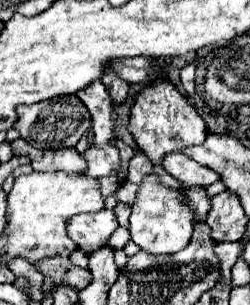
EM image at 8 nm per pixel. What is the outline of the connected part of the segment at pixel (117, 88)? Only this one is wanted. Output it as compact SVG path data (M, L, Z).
M105 73L105 77L101 77L101 83L107 87L115 105L119 105L127 99L127 93L129 93L129 83L127 81L115 77L113 73Z

